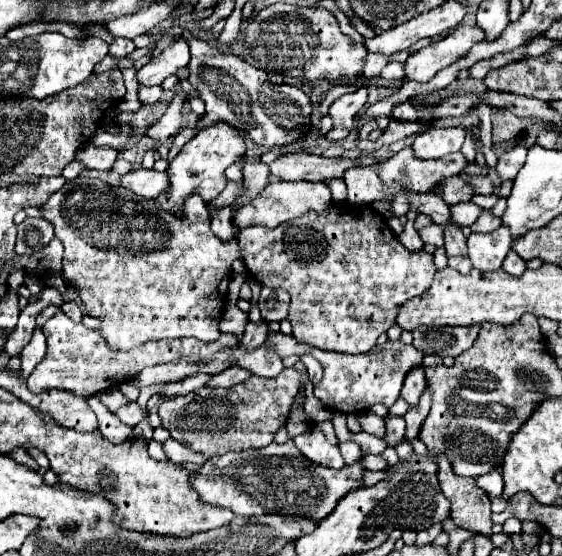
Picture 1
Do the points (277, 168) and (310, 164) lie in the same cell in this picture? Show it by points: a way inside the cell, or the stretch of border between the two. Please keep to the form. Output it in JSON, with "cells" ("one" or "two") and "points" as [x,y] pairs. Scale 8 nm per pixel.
{"cells":"one","points":[[294,170]]}

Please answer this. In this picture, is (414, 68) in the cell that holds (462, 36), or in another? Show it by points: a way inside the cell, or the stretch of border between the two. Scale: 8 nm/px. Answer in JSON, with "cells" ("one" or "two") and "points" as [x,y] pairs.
{"cells":"one","points":[[412,66]]}

